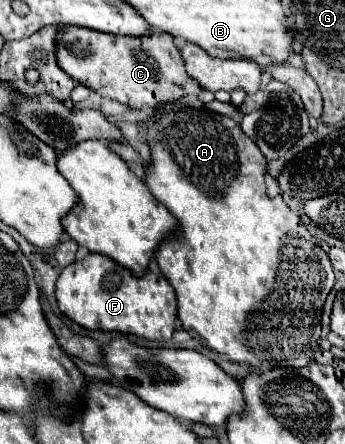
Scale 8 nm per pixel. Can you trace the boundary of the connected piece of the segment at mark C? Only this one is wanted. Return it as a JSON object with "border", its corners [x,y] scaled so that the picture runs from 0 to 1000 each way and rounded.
{"border":[[[180,59],[162,77],[162,131],[168,149],[180,149],[203,176],[220,176],[220,185],[267,198],[290,216],[342,225],[377,243],[504,230],[539,212],[580,207],[580,189],[539,167],[528,126],[504,104],[499,81],[481,72],[336,81],[238,59]]]}

